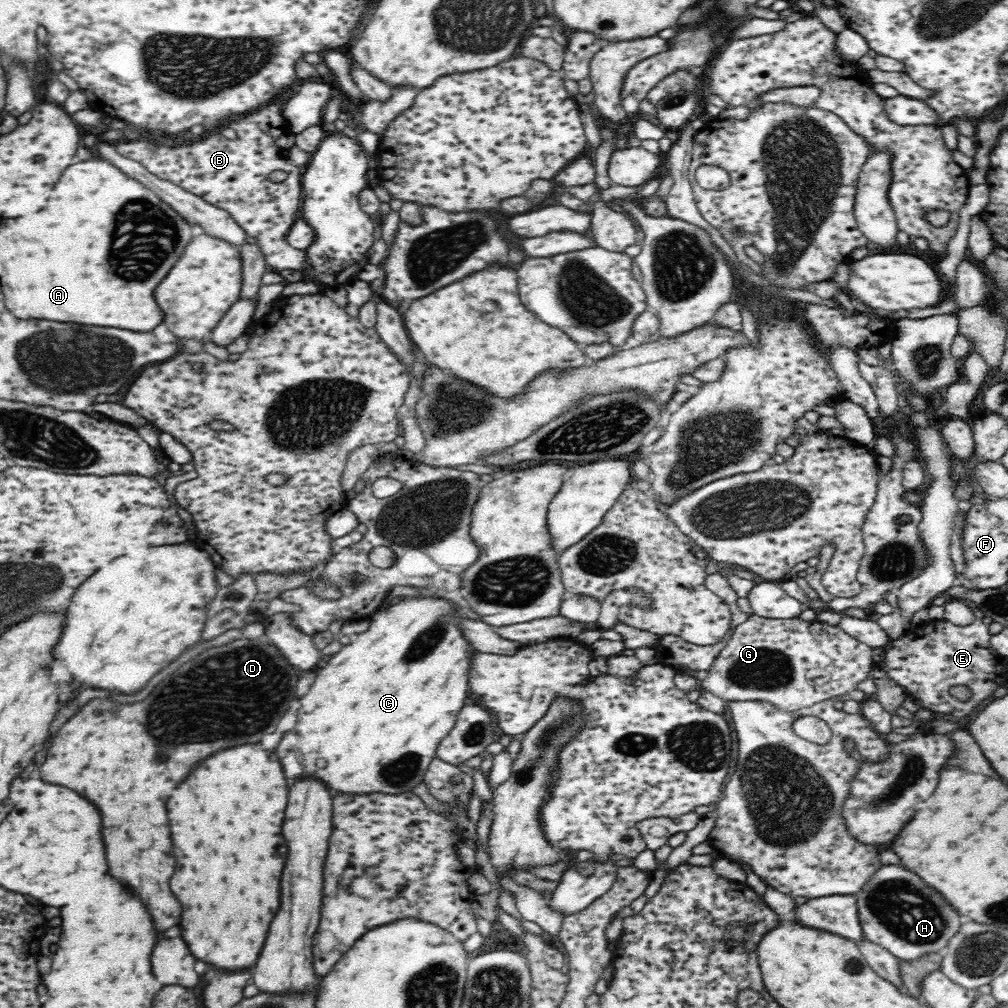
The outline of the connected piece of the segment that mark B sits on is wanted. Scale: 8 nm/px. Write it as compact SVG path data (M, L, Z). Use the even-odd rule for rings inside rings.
M284 98L270 101L246 114L228 117L225 124L236 132L236 138L228 139L219 131L197 136L191 143L172 144L156 139L140 137L117 143L122 156L138 161L145 172L151 172L160 180L167 180L180 188L202 197L206 202L228 211L232 218L246 230L248 236L259 238L266 261L278 271L284 268L299 270L312 276L305 251L290 246L286 234L300 216L303 194L304 168L292 163L286 151L278 146L278 138L292 134L290 123L284 117ZM272 172L286 172L285 180L271 181Z

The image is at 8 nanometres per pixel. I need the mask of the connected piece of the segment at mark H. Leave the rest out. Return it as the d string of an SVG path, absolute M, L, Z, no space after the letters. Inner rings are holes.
M882 864L872 879L855 895L860 904L858 915L862 918L860 923L866 940L882 946L899 960L910 962L925 955L943 953L950 939L960 930L960 912L956 912L956 908L936 888L932 888L926 880L916 876L916 872L908 870L906 866Z

